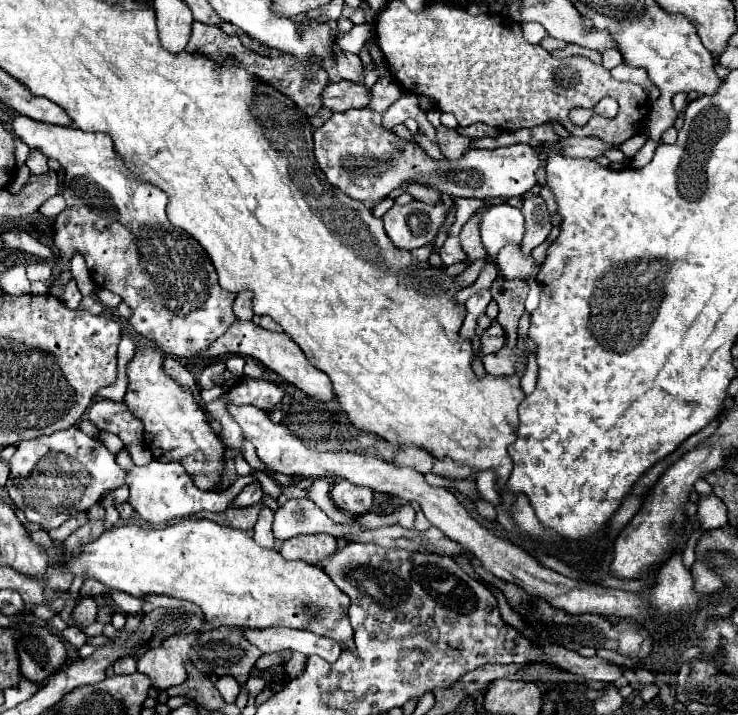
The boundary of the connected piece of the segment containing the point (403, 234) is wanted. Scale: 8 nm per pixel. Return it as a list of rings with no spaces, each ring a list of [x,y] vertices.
[[[419,200],[399,206],[395,204],[391,210],[383,214],[385,232],[391,242],[401,250],[415,250],[433,242],[441,224],[445,220],[445,206],[423,204]]]

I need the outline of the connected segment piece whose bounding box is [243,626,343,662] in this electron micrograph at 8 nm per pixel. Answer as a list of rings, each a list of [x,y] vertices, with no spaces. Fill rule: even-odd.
[[[271,626],[263,630],[249,628],[249,630],[243,630],[243,636],[265,654],[291,650],[291,652],[301,652],[305,656],[317,654],[327,662],[335,662],[343,650],[341,644],[331,638],[323,638],[307,630],[295,630],[285,626]]]

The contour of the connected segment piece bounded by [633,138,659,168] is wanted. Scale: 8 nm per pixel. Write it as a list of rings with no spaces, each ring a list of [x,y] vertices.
[[[647,138],[647,142],[645,142],[645,144],[639,148],[639,152],[633,156],[633,166],[635,166],[635,168],[643,168],[645,164],[649,164],[657,146],[659,146],[659,144],[657,144],[655,140]]]

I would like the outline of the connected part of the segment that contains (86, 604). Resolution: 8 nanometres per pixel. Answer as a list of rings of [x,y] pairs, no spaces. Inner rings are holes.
[[[81,598],[73,610],[75,622],[89,626],[95,622],[95,616],[97,616],[97,602],[93,598]]]

